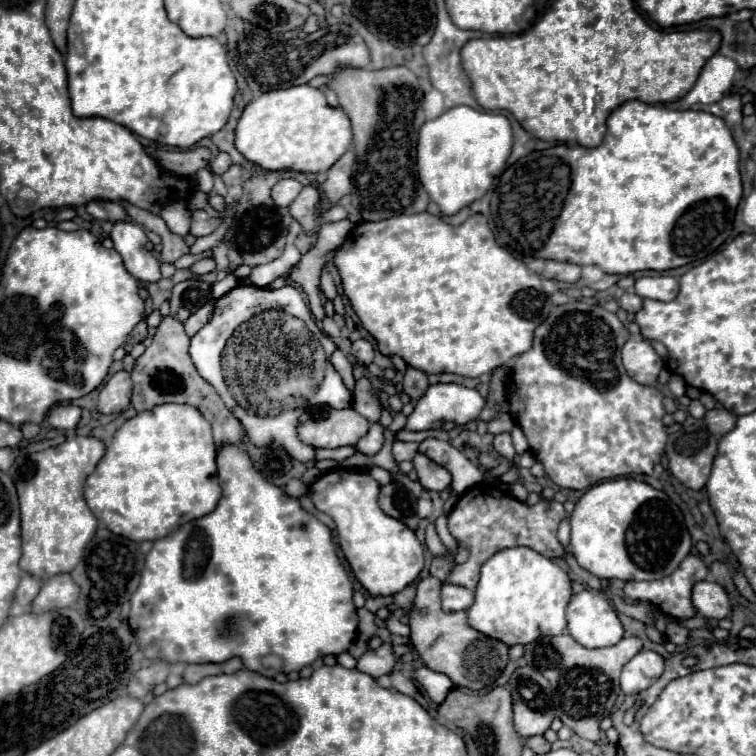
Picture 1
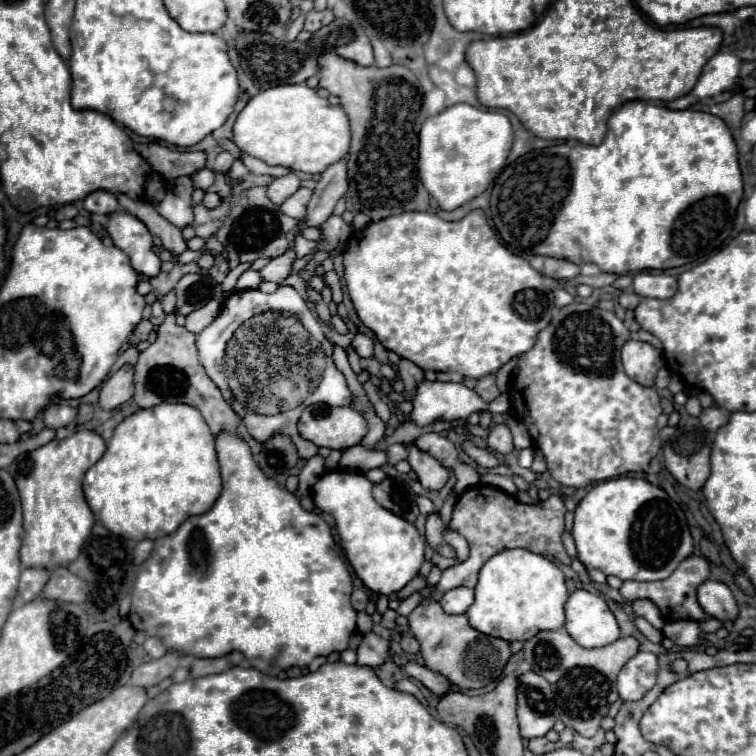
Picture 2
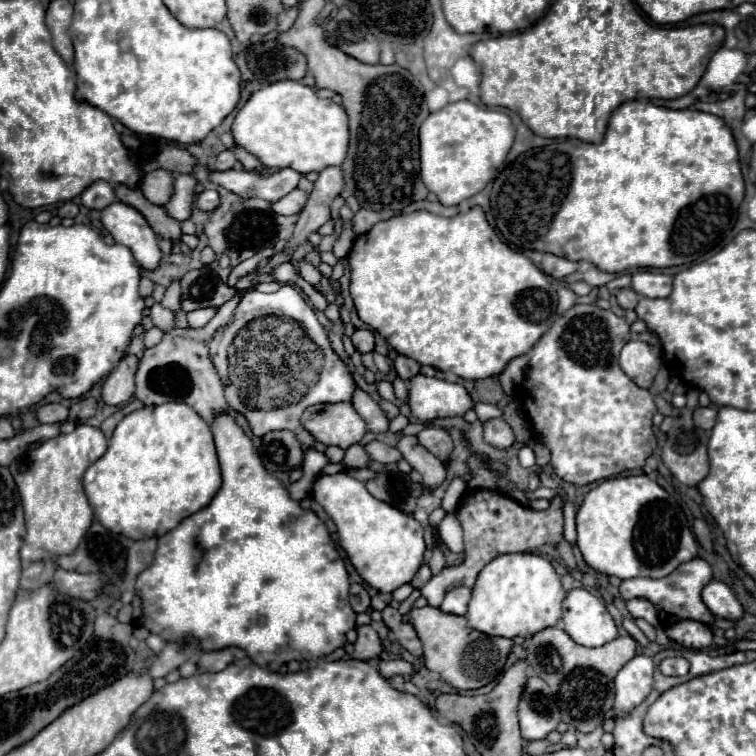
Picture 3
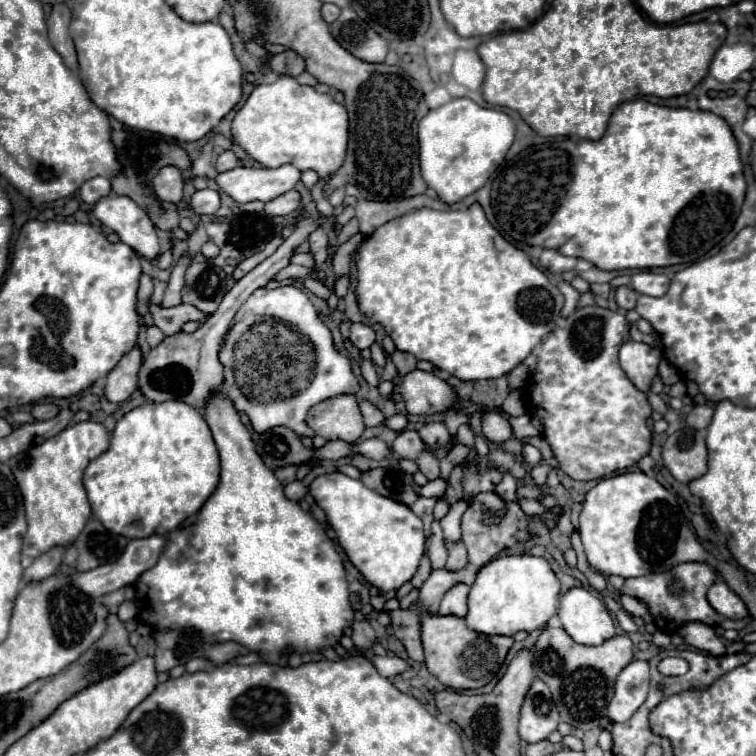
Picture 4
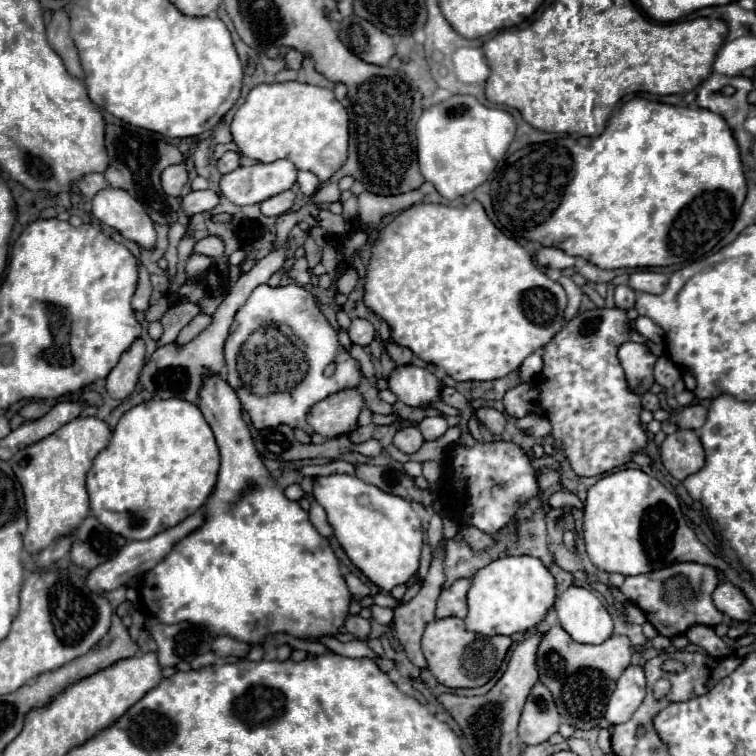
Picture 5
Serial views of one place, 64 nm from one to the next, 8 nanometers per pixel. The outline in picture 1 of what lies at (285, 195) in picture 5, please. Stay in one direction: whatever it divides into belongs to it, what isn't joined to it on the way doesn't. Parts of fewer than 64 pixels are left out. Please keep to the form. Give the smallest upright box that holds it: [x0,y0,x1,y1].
[288,186,320,236]

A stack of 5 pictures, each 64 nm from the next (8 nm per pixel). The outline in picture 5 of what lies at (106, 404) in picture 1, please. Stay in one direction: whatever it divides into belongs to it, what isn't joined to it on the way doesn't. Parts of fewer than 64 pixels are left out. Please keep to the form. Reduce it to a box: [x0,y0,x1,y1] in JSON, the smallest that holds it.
[106,338,146,400]

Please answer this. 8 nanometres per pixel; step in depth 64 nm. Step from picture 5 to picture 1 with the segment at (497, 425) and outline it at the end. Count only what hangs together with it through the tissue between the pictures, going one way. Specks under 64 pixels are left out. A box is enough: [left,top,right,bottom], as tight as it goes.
[492,432,516,460]

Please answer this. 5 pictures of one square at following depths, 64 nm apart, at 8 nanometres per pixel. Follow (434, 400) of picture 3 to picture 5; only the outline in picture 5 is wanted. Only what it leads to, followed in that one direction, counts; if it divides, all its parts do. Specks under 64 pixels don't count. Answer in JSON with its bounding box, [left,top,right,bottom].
[388,364,442,408]

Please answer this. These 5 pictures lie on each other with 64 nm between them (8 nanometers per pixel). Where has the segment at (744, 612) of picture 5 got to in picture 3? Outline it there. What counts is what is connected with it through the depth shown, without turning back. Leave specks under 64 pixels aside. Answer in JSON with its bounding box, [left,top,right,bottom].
[702,580,744,620]

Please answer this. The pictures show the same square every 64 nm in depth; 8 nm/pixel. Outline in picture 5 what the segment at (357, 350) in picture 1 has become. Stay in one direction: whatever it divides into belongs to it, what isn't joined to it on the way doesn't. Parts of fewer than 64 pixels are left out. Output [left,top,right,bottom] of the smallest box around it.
[348,318,374,346]

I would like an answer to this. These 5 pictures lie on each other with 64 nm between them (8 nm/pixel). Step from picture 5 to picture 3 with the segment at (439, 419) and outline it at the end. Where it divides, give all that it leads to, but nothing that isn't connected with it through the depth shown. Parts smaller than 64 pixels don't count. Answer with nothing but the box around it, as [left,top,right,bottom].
[418,428,452,462]

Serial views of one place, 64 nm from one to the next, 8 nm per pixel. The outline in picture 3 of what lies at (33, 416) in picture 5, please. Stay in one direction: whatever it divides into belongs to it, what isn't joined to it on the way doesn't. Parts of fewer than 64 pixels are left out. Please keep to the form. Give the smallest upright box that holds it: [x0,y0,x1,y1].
[36,404,68,424]

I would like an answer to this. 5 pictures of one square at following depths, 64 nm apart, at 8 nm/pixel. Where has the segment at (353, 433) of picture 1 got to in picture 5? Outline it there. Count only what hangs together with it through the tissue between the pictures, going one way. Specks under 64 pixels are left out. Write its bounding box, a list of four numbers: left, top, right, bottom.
[308,388,364,438]

